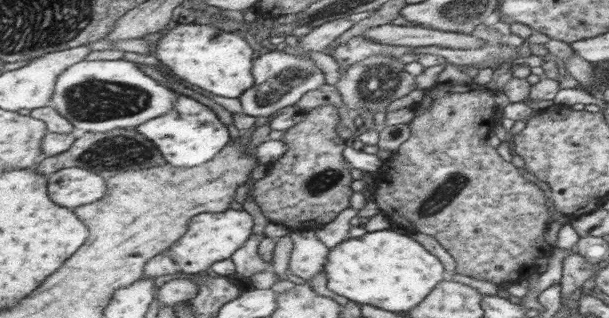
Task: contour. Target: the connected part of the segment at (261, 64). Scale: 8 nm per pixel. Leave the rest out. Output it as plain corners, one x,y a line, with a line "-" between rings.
280,47
268,52
263,51
258,59
254,60
254,85
238,97
241,112
252,117
267,117
282,107
295,104
301,95
324,84
322,72
318,69
318,64
311,58
292,60
283,56

